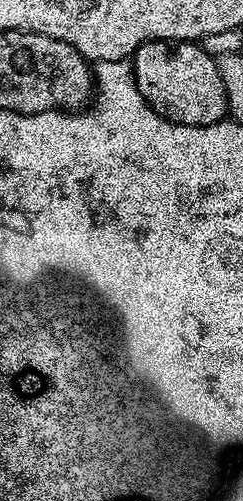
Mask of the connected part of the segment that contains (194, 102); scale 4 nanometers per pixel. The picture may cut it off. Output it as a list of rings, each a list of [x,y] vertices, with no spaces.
[[[149,41],[134,53],[132,64],[134,78],[140,95],[161,117],[167,117],[178,125],[217,125],[227,116],[226,92],[220,79],[217,60],[202,50],[201,44],[193,41]]]

